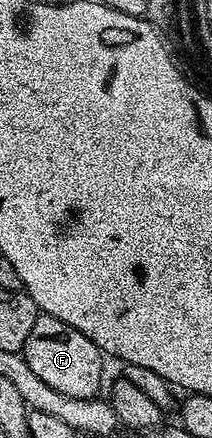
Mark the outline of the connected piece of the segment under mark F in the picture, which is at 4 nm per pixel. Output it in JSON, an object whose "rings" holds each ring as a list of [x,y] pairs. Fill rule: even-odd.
{"rings":[[[40,314],[28,333],[28,342],[24,342],[21,354],[32,372],[60,394],[69,398],[92,399],[101,393],[103,352],[84,338],[80,330],[68,326],[68,322],[60,322],[60,318]]]}

